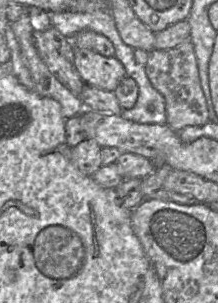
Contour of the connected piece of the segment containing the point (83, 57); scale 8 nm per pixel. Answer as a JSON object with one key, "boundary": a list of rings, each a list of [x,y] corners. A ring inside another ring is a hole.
{"boundary":[[[75,48],[75,66],[86,85],[114,91],[126,77],[123,64],[115,57],[103,56],[88,48]]]}

